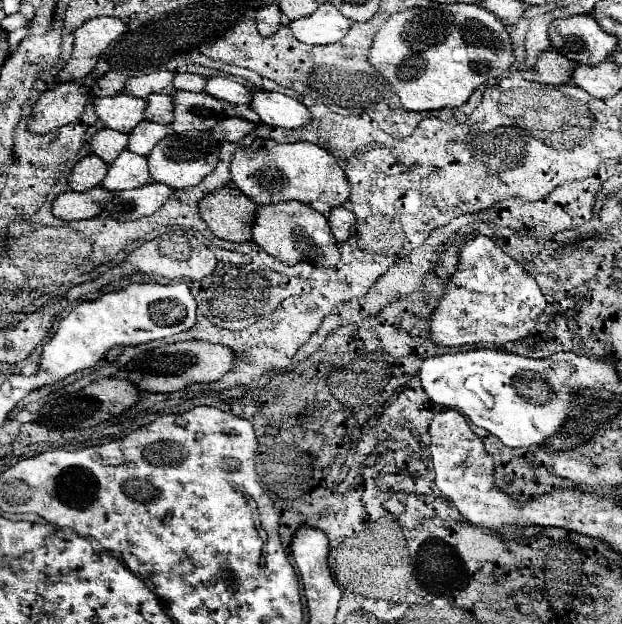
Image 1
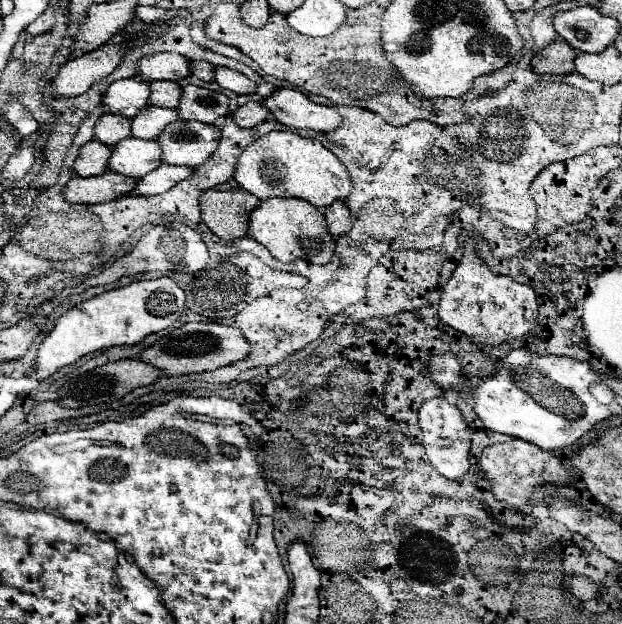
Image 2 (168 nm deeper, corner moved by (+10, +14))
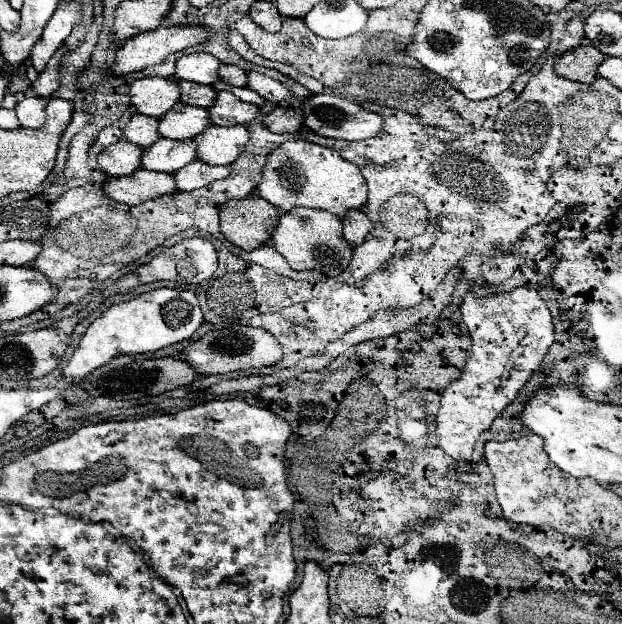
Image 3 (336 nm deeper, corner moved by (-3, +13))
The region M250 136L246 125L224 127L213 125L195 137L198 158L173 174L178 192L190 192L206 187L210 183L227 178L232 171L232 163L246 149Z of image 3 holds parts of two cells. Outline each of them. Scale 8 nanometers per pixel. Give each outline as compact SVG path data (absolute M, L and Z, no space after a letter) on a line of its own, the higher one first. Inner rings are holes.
M213 125L195 137L200 161L208 165L230 165L246 149L250 136L246 125L224 127Z
M193 160L182 169L173 174L178 192L190 192L194 189L206 187L210 183L227 178L232 171L232 164L215 166Z

